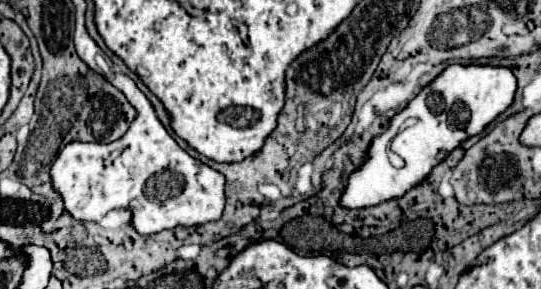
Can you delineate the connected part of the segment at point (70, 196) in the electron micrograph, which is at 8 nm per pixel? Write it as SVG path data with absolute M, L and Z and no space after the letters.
M120 74L112 78L112 84L126 96L126 100L134 106L136 118L132 120L128 132L110 144L98 144L98 142L68 142L60 154L56 156L52 168L50 168L50 180L52 188L62 196L64 210L72 214L80 222L98 222L102 216L106 216L110 210L126 208L132 212L132 226L138 234L156 234L164 228L176 228L176 226L196 226L206 224L212 220L218 220L224 210L224 176L210 166L202 164L200 160L188 156L176 140L166 132L166 128L160 124L152 104L148 98L140 92L140 88L134 84L132 78Z

